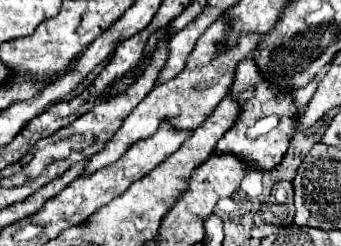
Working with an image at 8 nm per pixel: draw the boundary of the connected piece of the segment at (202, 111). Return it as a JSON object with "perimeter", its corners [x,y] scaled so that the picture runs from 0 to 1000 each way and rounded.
{"perimeter":[[[642,69],[636,93],[625,93],[578,167],[572,199],[554,224],[548,264],[537,272],[537,289],[496,321],[478,346],[460,346],[425,402],[419,419],[408,419],[367,484],[361,508],[349,516],[349,533],[308,581],[308,598],[279,622],[243,679],[238,720],[279,703],[326,663],[337,663],[337,646],[349,646],[349,630],[361,630],[361,614],[408,573],[408,565],[431,565],[443,549],[455,549],[455,533],[466,524],[466,500],[496,492],[496,508],[519,533],[566,533],[572,516],[584,516],[584,500],[595,500],[595,484],[636,435],[636,419],[666,386],[677,337],[683,337],[683,305],[689,305],[689,272],[707,240],[718,240],[724,224],[736,224],[736,207],[754,191],[754,175],[765,167],[754,142],[730,142],[701,159],[695,191],[683,191],[677,207],[654,215],[654,224],[630,224],[630,159],[642,159],[642,142],[654,142],[654,110],[666,110],[666,69]]]}

